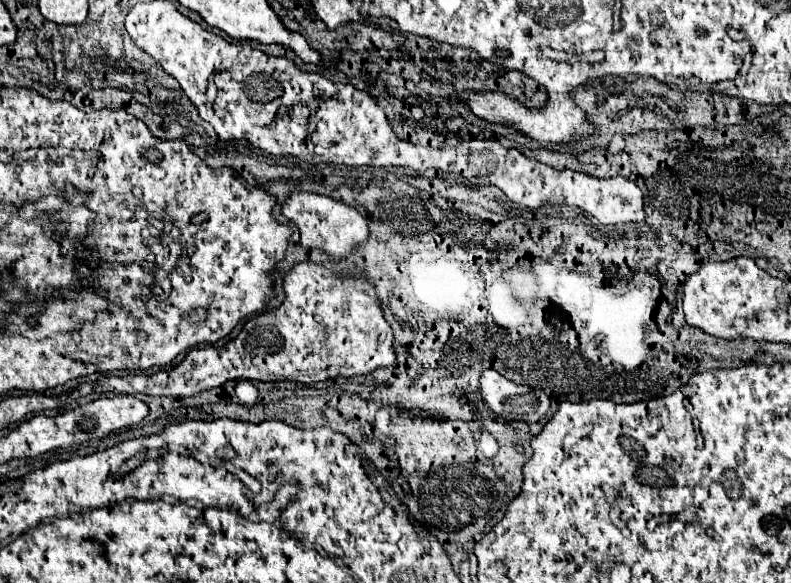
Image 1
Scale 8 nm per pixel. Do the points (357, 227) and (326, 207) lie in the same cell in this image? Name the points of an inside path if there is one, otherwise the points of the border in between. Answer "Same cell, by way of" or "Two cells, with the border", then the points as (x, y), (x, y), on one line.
Same cell, by way of (343, 216)

